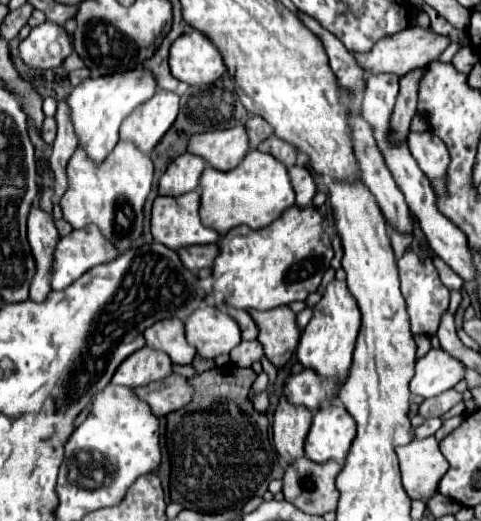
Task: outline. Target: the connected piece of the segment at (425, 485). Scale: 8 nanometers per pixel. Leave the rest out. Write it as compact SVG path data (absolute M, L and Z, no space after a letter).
M435 436L423 440L413 438L407 446L399 446L395 452L399 456L405 492L409 498L425 502L449 468L447 460L439 452Z

